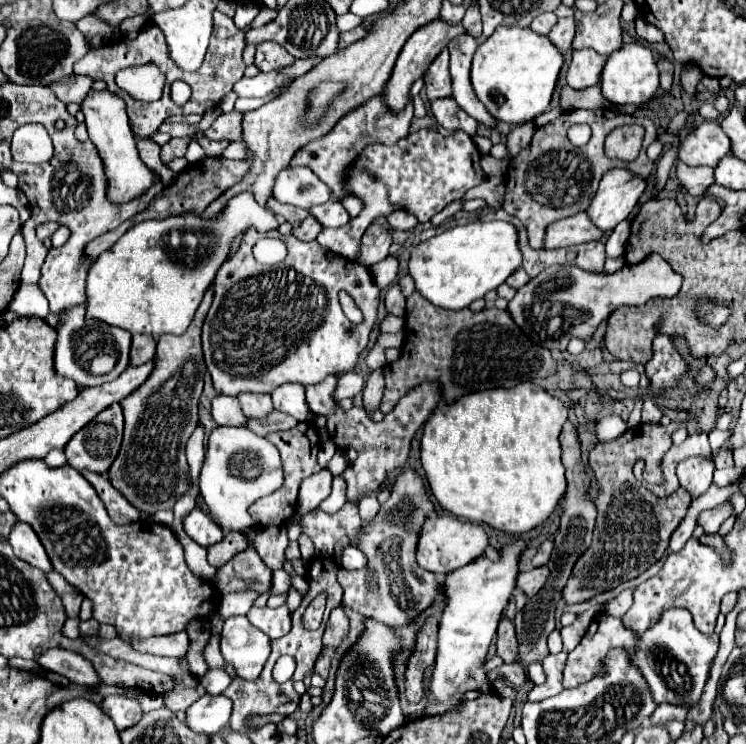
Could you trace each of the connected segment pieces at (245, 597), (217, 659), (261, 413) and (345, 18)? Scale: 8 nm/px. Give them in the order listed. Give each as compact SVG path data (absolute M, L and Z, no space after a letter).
M243 591L243 593L227 593L223 599L221 599L221 615L223 619L231 617L231 615L245 615L253 601L257 599L257 593L253 591Z
M211 635L209 643L205 647L205 661L207 661L209 669L215 669L215 667L223 669L225 667L225 659L223 659L223 655L219 651L219 637L217 635Z
M241 393L239 397L241 409L245 413L245 417L249 419L265 419L271 411L273 411L273 403L271 403L271 395L263 395L263 393Z
M345 13L345 15L341 15L337 21L339 21L337 25L339 25L341 31L351 31L351 29L363 25L363 19L357 17L357 15L353 15L353 13Z

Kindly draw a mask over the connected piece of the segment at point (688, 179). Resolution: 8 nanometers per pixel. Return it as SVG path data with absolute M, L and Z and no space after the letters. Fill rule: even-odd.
M679 163L677 177L693 197L705 197L707 189L715 183L711 167L689 167L685 163Z

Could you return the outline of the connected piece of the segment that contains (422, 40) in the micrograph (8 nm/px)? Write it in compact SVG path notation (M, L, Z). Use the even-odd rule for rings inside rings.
M435 19L435 23L429 23L429 25L421 27L421 29L417 29L417 31L413 33L413 37L409 37L409 41L405 43L405 47L401 49L401 55L399 55L395 67L393 67L393 73L391 73L391 77L389 77L389 81L387 81L387 85L383 87L383 95L381 95L381 97L383 97L385 105L389 107L389 111L399 113L399 111L405 109L405 105L407 105L409 99L411 99L411 93L409 93L409 91L411 91L411 85L413 85L417 79L421 79L421 77L425 75L427 67L429 67L431 61L439 55L439 51L443 51L443 49L449 45L449 41L455 39L457 35L461 35L463 31L465 31L465 29L463 29L461 25L447 25L445 21Z

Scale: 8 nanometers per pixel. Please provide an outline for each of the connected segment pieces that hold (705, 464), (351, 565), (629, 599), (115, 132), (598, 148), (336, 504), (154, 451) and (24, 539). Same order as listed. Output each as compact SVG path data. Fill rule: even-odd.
M689 457L677 465L677 477L681 487L689 491L689 495L695 499L697 495L709 489L713 479L713 469L715 469L713 463L701 457Z
M347 545L347 547L343 547L341 555L343 555L343 567L345 569L363 569L363 567L367 567L367 557L357 547Z
M625 589L621 595L617 595L613 601L607 603L607 611L615 617L621 617L627 613L631 603L633 603L633 589Z
M89 91L87 99L81 105L81 111L85 113L85 123L89 129L89 139L95 143L103 165L105 165L105 175L107 175L107 199L111 203L127 203L131 199L141 197L147 189L151 189L161 177L153 173L139 157L137 151L137 137L129 127L125 103L109 93L109 91Z
M573 109L565 111L557 121L549 123L547 127L539 127L533 135L529 151L521 151L517 157L511 159L509 171L507 171L507 193L505 193L505 203L503 209L515 217L519 217L529 233L529 243L533 249L543 249L545 241L545 229L549 223L555 223L565 217L573 217L581 211L585 211L597 191L597 185L607 169L613 167L627 167L629 171L635 171L643 177L649 177L655 163L647 159L647 147L657 139L657 127L651 119L647 117L635 117L635 115L619 115L609 109L597 109L597 111L585 111L585 109ZM577 123L587 123L591 127L591 141L583 147L577 149L569 143L567 139L567 129ZM637 123L645 127L645 139L643 139L643 149L639 157L631 163L621 161L621 159L609 159L603 151L603 141L605 137L621 125Z
M341 475L333 477L333 487L331 487L331 495L319 505L319 509L323 509L325 513L335 513L345 505L345 479L341 479Z
M209 289L193 317L193 323L183 335L161 335L159 337L155 371L141 385L141 389L133 391L127 399L121 401L123 415L125 415L125 437L123 437L121 451L109 469L109 481L139 511L155 513L159 509L173 509L173 505L177 503L177 493L187 493L191 485L189 467L185 459L185 443L199 423L197 405L199 405L199 397L203 391L203 377L205 377L203 373L207 371L203 363L203 353L201 353L201 325L211 307L211 301L213 301L213 291Z
M19 521L13 527L13 531L9 535L9 543L19 559L31 563L33 567L41 569L43 573L53 571L53 565L49 563L49 557L45 555L45 549L41 547L41 541L37 539L35 531L31 527L27 527L23 521Z

